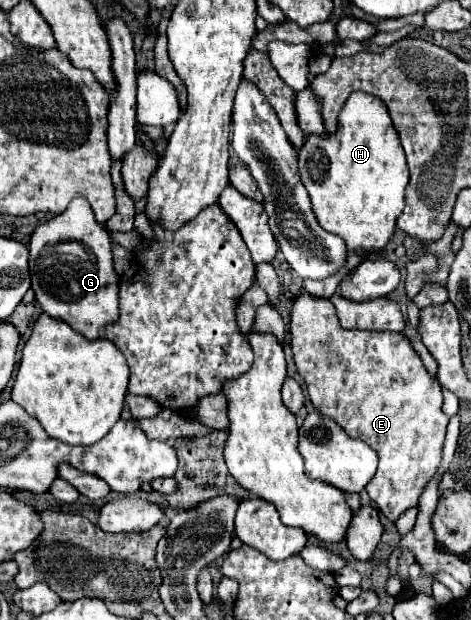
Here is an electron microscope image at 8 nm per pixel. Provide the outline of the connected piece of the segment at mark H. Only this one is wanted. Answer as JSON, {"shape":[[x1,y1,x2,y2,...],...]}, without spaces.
{"shape":[[364,92,350,94,338,114,336,132,306,134,304,146,298,152,298,170,302,174,302,184,310,194,318,224,328,232,338,234,346,242,348,250,380,252,388,244,396,228,396,218,404,210,404,188,410,174,402,142,398,138,398,132,394,130,394,124,390,122,386,104,380,98]]}

